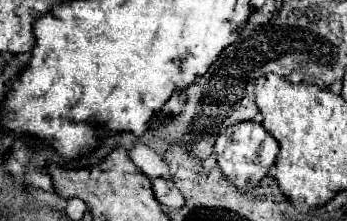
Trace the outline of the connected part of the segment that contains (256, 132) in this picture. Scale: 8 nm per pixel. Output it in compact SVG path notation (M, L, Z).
M253 120L235 122L227 126L225 130L221 130L215 142L215 156L217 156L219 168L231 180L231 184L235 184L241 190L253 188L263 176L267 176L277 154L279 154L277 140L259 122L253 122Z

